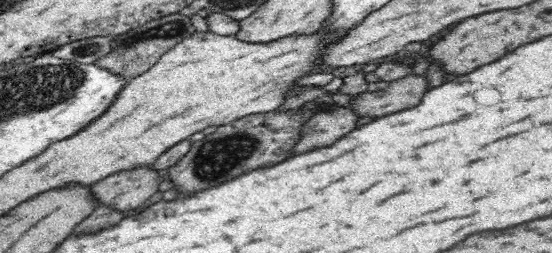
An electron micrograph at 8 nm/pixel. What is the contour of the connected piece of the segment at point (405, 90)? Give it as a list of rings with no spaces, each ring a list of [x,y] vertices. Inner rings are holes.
[[[411,73],[390,82],[384,90],[365,91],[356,95],[347,107],[351,107],[359,116],[379,118],[383,114],[393,114],[395,110],[405,110],[407,106],[417,106],[427,88],[429,86],[423,75]]]

